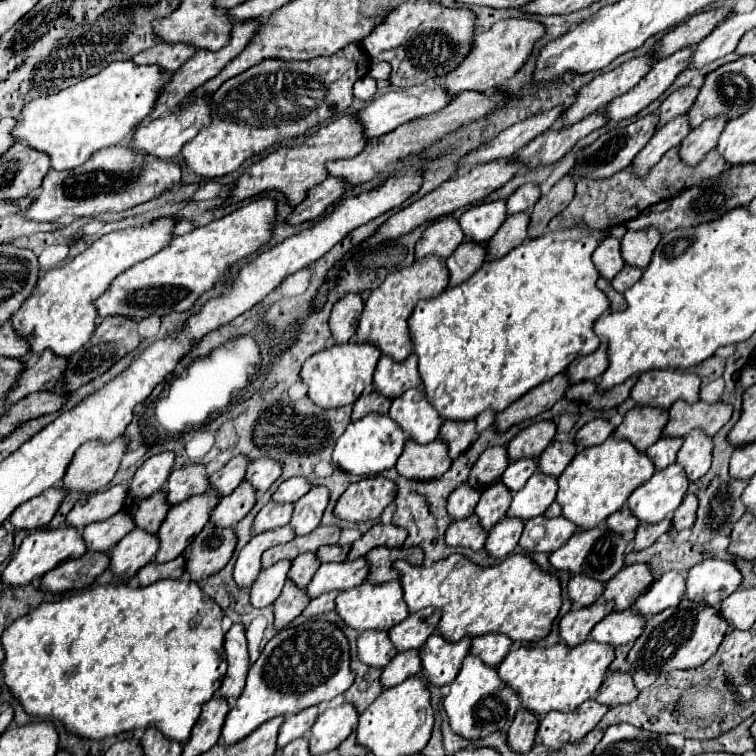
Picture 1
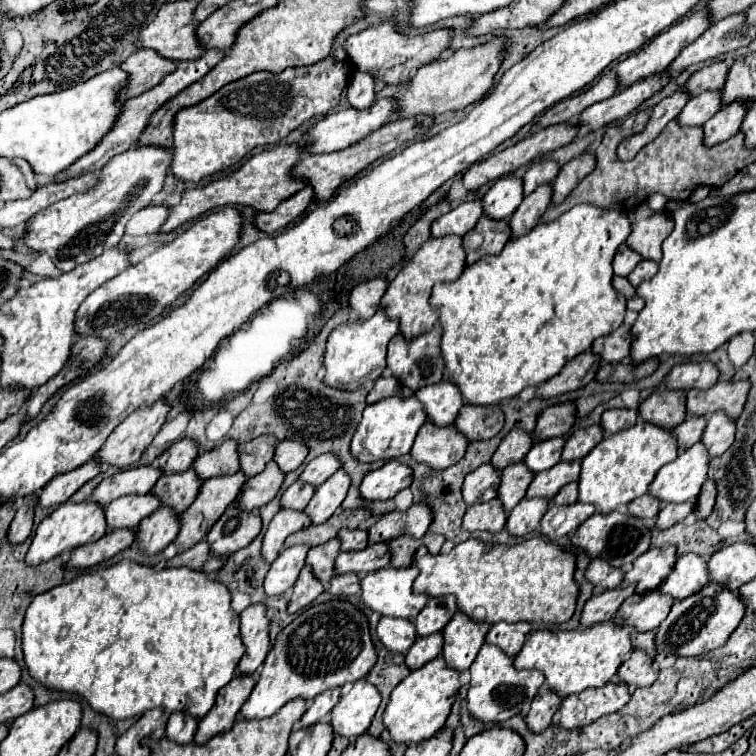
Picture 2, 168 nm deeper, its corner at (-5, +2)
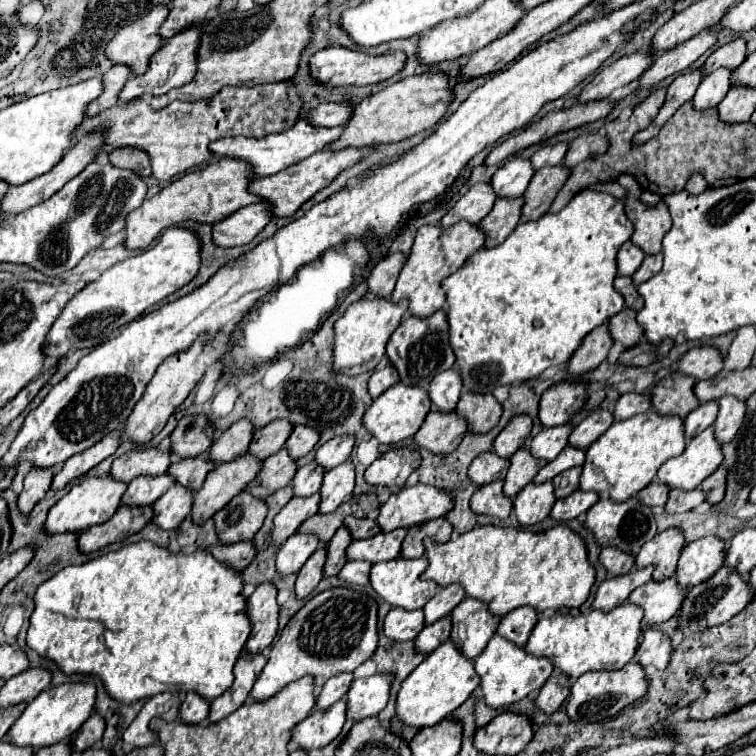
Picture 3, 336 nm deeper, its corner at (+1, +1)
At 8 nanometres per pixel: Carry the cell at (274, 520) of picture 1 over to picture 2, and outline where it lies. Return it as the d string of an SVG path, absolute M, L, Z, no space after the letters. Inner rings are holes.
M296 480L284 494L282 494L282 508L298 510L302 512L310 498L314 496L316 488L312 484L302 484L302 480Z

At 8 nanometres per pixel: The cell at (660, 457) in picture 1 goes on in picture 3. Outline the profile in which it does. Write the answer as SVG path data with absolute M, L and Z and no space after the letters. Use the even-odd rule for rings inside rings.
M712 401L712 405L700 405L692 413L688 413L686 419L684 419L684 437L686 437L686 441L690 441L692 437L696 437L704 429L708 429L714 423L716 413L718 413L718 403L716 401Z

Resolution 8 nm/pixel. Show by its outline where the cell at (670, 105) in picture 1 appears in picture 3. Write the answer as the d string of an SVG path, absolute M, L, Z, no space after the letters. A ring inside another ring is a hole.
M734 39L722 47L718 47L702 65L702 73L704 77L710 75L712 71L726 67L726 69L736 69L742 61L744 61L744 49L746 49L746 41L744 39Z

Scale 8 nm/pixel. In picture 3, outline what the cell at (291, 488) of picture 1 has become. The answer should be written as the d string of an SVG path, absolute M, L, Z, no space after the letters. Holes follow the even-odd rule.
M336 437L328 443L324 443L316 451L316 465L320 465L324 471L330 471L344 463L350 457L350 451L354 447L354 437Z

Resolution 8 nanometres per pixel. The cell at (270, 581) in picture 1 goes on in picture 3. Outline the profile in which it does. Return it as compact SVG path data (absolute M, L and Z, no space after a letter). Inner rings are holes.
M294 533L276 555L276 573L280 577L296 575L300 567L306 563L306 559L318 549L318 539L314 535L300 535Z

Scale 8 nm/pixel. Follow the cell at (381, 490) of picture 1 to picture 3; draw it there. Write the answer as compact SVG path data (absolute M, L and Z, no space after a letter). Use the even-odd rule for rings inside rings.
M394 449L378 457L366 469L366 483L380 487L404 487L412 471L420 467L420 453L408 449Z

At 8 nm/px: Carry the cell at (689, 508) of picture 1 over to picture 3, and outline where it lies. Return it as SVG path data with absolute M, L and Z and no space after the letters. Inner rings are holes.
M718 467L710 477L704 479L704 483L700 485L704 495L706 495L706 501L710 505L716 505L722 501L724 497L724 477L726 477L726 469L724 467Z

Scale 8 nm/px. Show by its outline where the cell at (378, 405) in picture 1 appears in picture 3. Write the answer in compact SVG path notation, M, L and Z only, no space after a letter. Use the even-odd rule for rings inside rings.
M388 363L384 369L378 369L378 371L372 373L372 377L370 377L370 381L368 381L368 393L370 393L372 399L376 399L376 397L380 397L386 389L390 389L392 385L396 385L398 381L400 381L400 377L398 377L396 369Z

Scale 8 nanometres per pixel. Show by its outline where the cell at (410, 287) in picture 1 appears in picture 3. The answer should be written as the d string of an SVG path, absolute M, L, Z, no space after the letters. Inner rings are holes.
M456 223L448 229L440 229L440 225L424 225L418 229L416 241L412 245L412 251L400 271L400 277L396 281L396 289L390 295L392 303L398 303L402 299L408 299L408 313L414 317L430 317L438 309L444 307L444 293L440 289L440 281L454 273L458 267L464 265L464 261L482 249L484 245L484 233L468 223Z

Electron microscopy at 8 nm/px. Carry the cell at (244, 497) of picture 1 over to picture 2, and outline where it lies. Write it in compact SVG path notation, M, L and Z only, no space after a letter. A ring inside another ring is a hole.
M272 460L270 464L266 464L266 468L260 474L256 474L256 476L246 480L236 504L240 508L248 510L248 512L258 510L260 506L268 504L278 494L284 478L286 478L286 474Z

